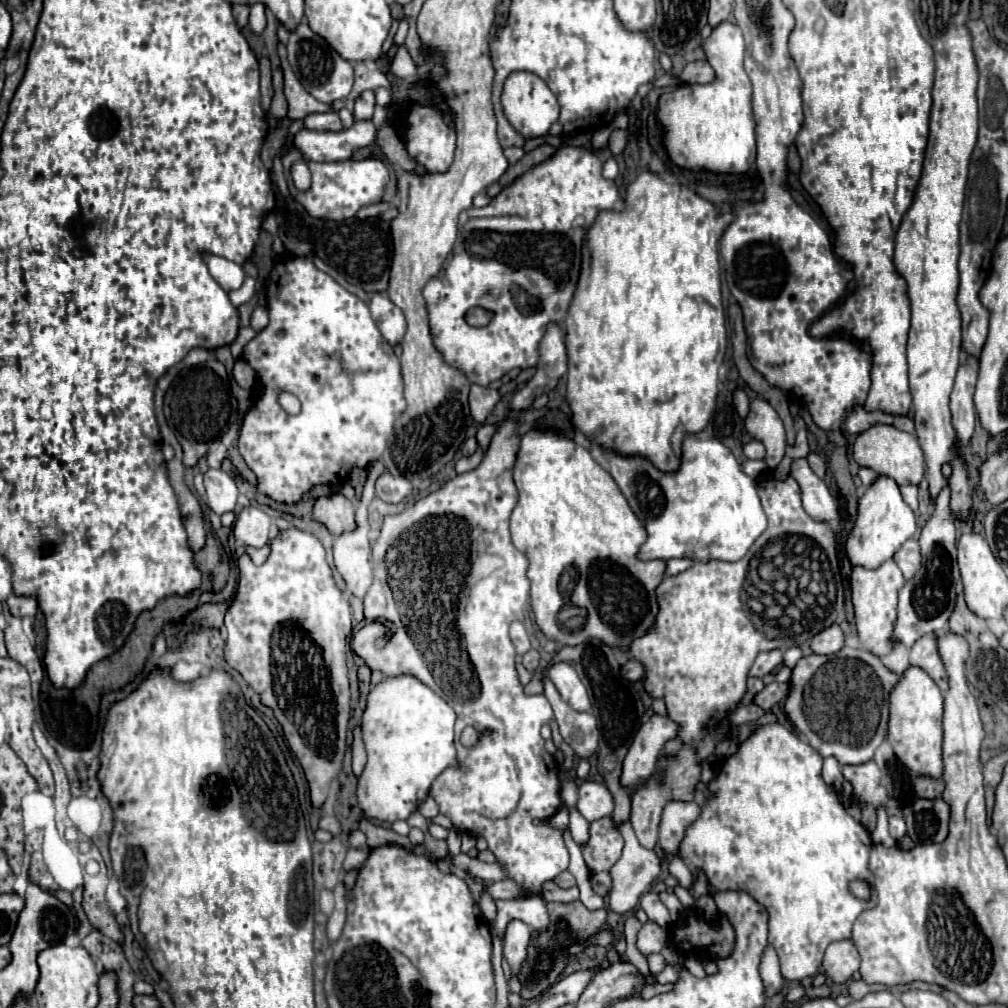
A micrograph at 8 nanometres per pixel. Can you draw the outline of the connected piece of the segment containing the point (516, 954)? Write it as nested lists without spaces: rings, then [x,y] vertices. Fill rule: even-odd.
[[[510,920],[504,932],[504,956],[512,968],[512,980],[510,980],[512,992],[520,992],[516,972],[520,970],[520,964],[526,958],[526,946],[528,946],[528,926],[522,920]]]

